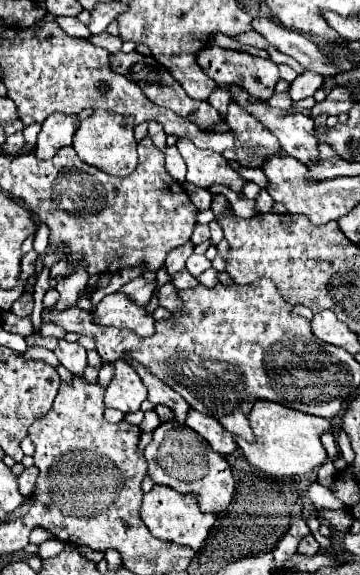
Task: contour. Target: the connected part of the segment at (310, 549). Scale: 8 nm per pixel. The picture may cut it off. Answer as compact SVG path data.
M307 534L303 540L301 540L301 544L299 544L299 554L307 554L307 556L315 556L315 554L319 554L319 544L315 542L315 538L313 538L313 534Z

